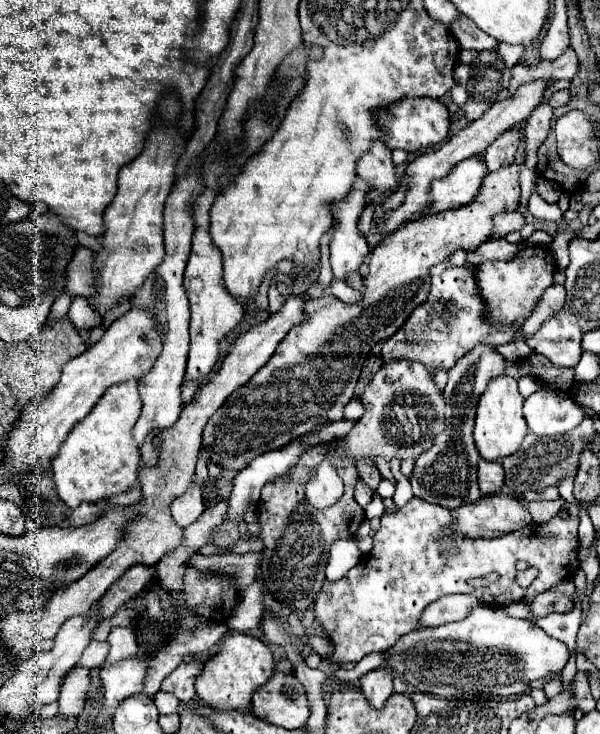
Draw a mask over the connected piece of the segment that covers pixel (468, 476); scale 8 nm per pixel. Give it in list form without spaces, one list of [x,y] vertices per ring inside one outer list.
[[[476,346],[472,352],[468,352],[452,370],[448,370],[448,384],[444,388],[444,400],[446,400],[446,430],[440,432],[432,440],[432,448],[420,454],[414,464],[414,472],[410,476],[412,492],[416,498],[438,504],[442,508],[454,510],[464,504],[476,502],[482,492],[478,488],[478,450],[474,446],[472,428],[474,428],[474,416],[476,416],[476,402],[480,400],[480,394],[484,394],[488,382],[504,372],[506,360],[494,352],[494,348],[488,346]]]

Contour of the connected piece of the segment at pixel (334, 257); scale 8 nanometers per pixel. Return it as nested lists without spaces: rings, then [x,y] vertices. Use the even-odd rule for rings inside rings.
[[[358,178],[354,188],[348,192],[348,196],[342,202],[336,202],[336,206],[332,206],[332,214],[334,214],[334,220],[338,224],[334,224],[336,232],[334,232],[332,242],[330,242],[330,266],[332,266],[332,272],[334,272],[336,280],[346,282],[346,278],[352,272],[358,272],[358,268],[364,264],[364,260],[370,252],[364,236],[358,234],[358,218],[360,218],[360,214],[366,206],[366,196],[368,194],[370,194],[370,186],[362,178]]]

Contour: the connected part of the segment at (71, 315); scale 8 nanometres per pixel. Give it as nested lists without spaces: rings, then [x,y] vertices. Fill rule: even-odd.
[[[76,296],[70,304],[70,312],[68,312],[68,320],[72,322],[72,326],[78,332],[90,332],[94,328],[104,326],[104,320],[100,318],[100,314],[96,314],[96,310],[90,310],[90,302],[86,302],[86,298]]]

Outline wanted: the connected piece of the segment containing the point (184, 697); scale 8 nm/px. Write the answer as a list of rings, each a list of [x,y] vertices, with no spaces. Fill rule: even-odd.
[[[194,660],[190,664],[180,664],[164,682],[162,682],[162,690],[176,694],[176,698],[180,702],[190,702],[196,696],[194,690],[194,680],[202,674],[206,660]]]

